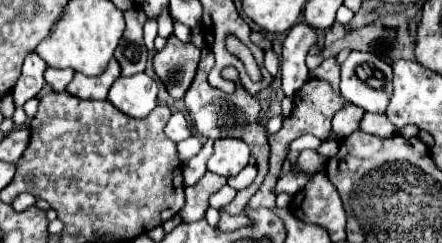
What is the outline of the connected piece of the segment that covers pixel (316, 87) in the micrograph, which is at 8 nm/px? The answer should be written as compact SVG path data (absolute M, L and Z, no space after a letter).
M310 79L294 97L294 111L292 115L284 117L282 119L282 129L278 133L274 133L270 139L268 139L268 145L270 145L270 155L268 155L268 175L264 177L258 193L250 199L250 207L256 209L256 207L268 207L272 209L276 205L276 195L272 193L272 187L276 185L276 179L280 177L280 169L282 169L282 161L286 159L286 153L288 153L288 145L292 139L300 137L300 135L306 135L306 133L312 133L316 135L318 139L326 139L328 137L328 131L330 131L330 121L334 117L334 113L338 109L344 107L344 97L340 97L332 85L328 81L320 81L320 79Z

